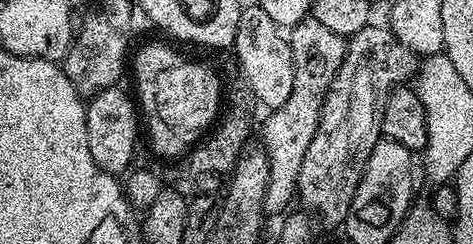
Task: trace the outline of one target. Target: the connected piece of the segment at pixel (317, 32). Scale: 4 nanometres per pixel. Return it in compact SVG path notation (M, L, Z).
M302 18L297 25L290 27L289 41L293 56L293 92L281 108L270 111L263 122L263 142L261 149L267 154L271 178L267 182L267 191L263 201L264 211L286 211L291 198L296 197L301 176L301 160L309 152L309 140L319 127L323 101L341 68L343 58L347 55L347 43L337 32L325 28L325 24L316 18Z

